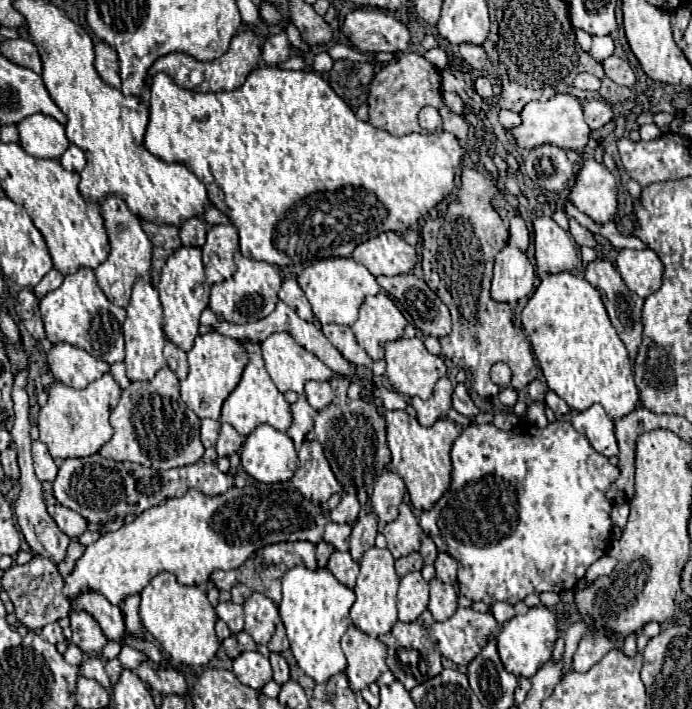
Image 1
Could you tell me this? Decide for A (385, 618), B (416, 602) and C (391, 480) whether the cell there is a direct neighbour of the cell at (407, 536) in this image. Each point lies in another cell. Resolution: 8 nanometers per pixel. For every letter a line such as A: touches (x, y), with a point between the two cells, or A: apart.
A: touches (390, 552)
B: apart
C: touches (396, 517)

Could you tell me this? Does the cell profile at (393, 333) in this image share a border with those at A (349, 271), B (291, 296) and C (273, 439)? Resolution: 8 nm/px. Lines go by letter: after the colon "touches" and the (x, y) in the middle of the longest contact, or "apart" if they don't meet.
A: touches (361, 304)
B: apart
C: apart

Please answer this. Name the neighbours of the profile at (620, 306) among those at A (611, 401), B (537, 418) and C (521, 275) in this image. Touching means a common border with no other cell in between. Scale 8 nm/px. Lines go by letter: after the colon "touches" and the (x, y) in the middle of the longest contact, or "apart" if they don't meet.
A: touches (608, 316)
B: apart
C: apart

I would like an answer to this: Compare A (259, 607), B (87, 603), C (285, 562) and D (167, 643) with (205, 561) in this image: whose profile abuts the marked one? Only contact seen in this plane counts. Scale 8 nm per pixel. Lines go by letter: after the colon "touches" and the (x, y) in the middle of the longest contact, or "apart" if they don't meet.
A: apart
B: touches (99, 593)
C: touches (261, 548)
D: touches (175, 579)

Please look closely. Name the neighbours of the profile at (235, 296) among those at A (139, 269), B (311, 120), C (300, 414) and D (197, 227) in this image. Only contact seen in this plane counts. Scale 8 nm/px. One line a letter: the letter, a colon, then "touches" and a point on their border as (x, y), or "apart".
A: apart
B: touches (258, 259)
C: apart
D: apart

